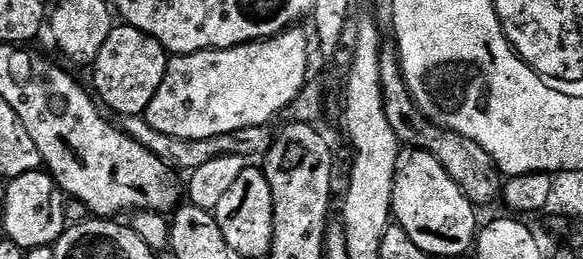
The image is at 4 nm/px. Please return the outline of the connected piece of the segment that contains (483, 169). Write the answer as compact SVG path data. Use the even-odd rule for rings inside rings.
M385 43L381 47L381 62L379 63L379 83L383 91L383 107L387 115L387 123L391 123L391 131L400 139L402 146L410 149L422 149L427 151L451 175L451 179L461 188L463 195L474 207L489 205L501 196L503 177L493 160L479 147L479 143L471 143L463 135L459 135L450 129L444 129L442 125L436 125L415 103L415 99L409 93L405 83L405 77L401 74L401 62L397 55L396 44Z

